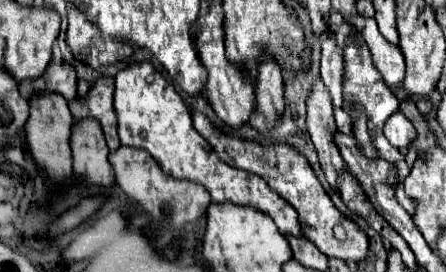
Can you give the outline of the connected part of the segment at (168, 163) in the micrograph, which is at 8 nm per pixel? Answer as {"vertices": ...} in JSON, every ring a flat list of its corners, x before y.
{"vertices":[[150,62,132,64,126,70,120,70,114,80,114,89,114,109,118,114,118,136,122,146,144,148,150,152,166,176,202,184,210,192,214,204,232,202,238,206,252,206,268,214,278,226,280,234,302,236,294,208,274,194,260,176,230,168,216,158,216,152,210,148,210,144,196,132,192,114,184,100,178,96,174,86,154,70]]}

